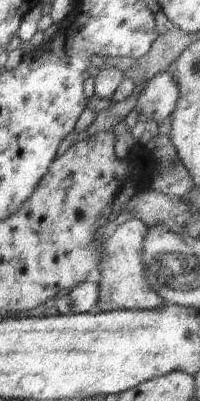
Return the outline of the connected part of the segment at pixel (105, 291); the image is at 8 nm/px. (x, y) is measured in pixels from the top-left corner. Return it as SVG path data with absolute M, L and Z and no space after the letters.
M130 219L118 225L113 233L109 233L103 240L104 257L101 258L101 275L98 281L100 287L99 308L101 311L115 310L150 310L165 305L166 302L156 294L144 276L144 262L142 262L142 248L147 232L145 223L138 219Z

